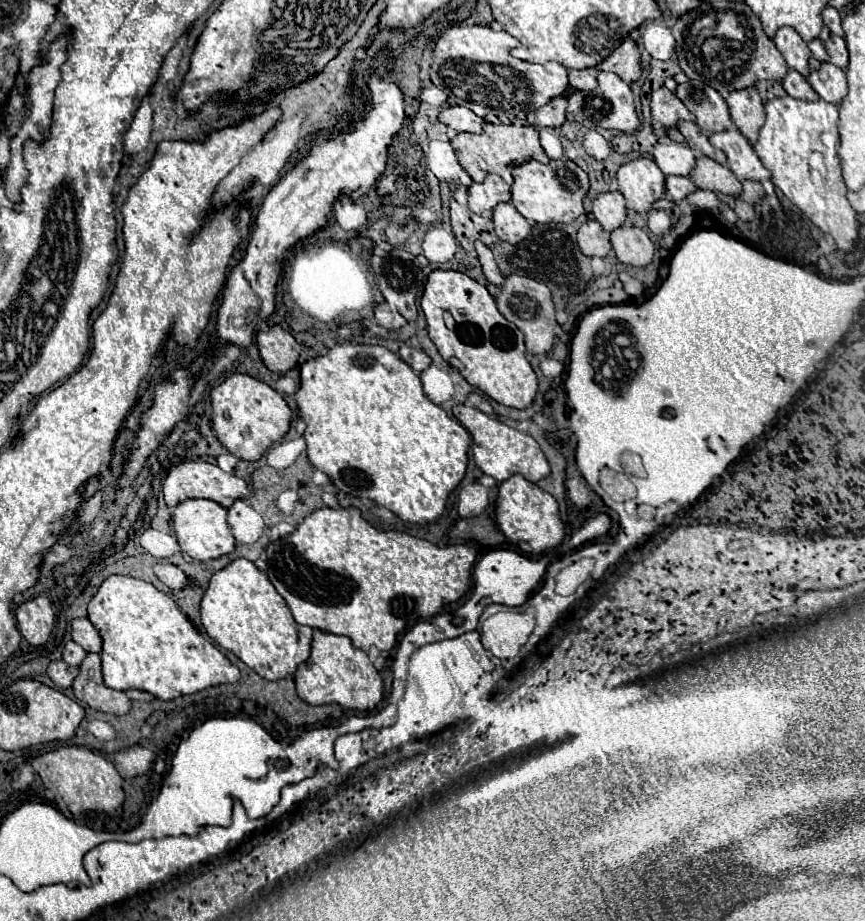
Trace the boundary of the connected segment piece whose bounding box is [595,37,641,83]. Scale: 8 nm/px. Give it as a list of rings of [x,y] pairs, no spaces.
[[[627,37],[605,61],[601,61],[595,71],[611,71],[619,75],[625,83],[633,83],[641,77],[639,49],[631,37]]]

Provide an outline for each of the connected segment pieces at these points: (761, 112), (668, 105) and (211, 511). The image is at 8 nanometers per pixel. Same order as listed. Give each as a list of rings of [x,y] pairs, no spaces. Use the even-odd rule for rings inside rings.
[[[749,87],[749,89],[733,91],[727,97],[727,105],[737,129],[747,137],[751,145],[755,145],[759,137],[759,129],[765,123],[765,109],[757,89]]]
[[[667,87],[651,95],[651,123],[655,135],[667,135],[667,129],[677,127],[679,121],[693,121],[693,113]]]
[[[187,499],[179,503],[173,511],[171,521],[173,521],[173,533],[181,543],[181,551],[185,551],[189,557],[197,561],[205,563],[209,559],[227,555],[235,549],[235,537],[227,525],[227,509],[211,499]]]

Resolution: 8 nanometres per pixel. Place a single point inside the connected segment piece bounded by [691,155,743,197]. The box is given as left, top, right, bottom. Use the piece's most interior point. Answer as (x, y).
(708, 174)

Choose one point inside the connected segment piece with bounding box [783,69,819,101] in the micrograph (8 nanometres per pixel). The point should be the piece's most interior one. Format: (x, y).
(796, 85)

